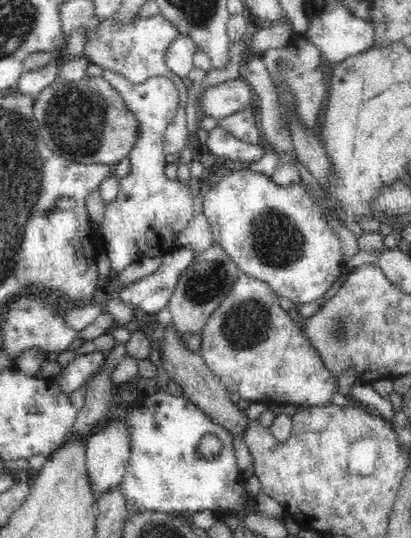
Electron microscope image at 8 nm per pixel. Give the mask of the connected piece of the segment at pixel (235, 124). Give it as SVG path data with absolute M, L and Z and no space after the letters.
M247 108L234 115L225 117L218 122L218 126L240 141L250 144L261 143L261 129L257 124L258 113L255 109Z

